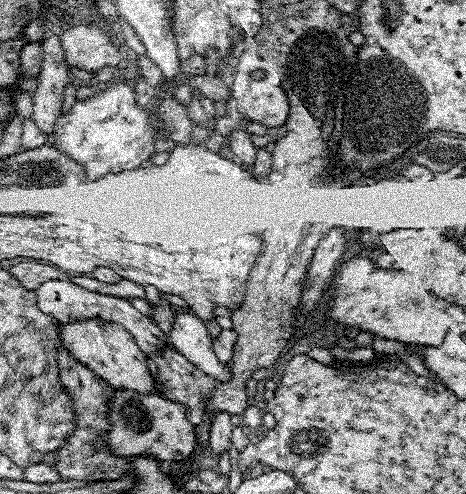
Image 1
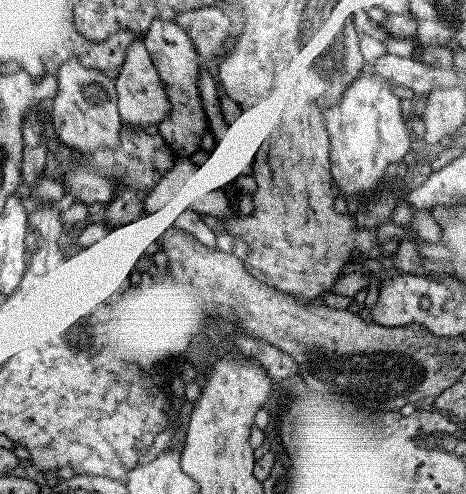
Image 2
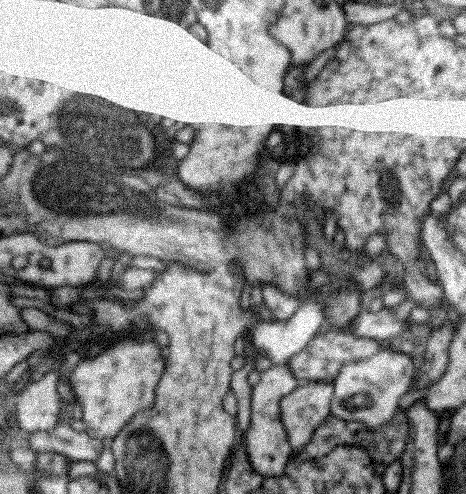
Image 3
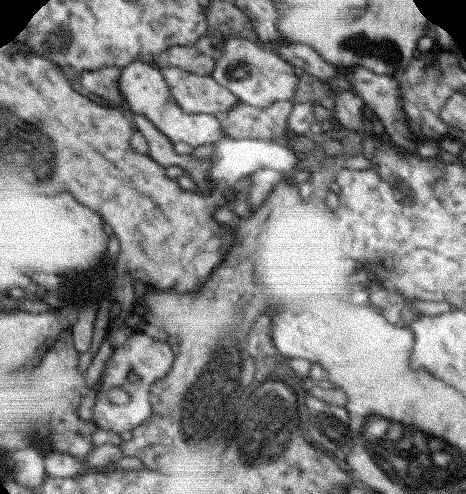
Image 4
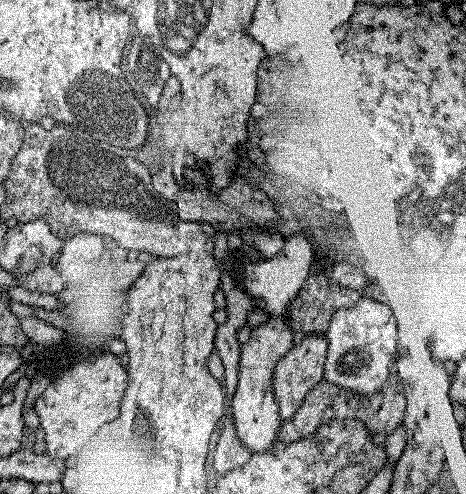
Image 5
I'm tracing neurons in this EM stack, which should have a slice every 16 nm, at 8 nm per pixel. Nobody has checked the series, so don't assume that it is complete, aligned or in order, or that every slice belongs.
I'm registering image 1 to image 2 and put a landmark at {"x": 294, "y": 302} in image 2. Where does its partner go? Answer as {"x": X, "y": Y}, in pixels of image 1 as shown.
{"x": 258, "y": 257}

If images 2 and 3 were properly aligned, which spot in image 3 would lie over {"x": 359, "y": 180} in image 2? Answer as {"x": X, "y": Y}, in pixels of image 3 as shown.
{"x": 135, "y": 353}

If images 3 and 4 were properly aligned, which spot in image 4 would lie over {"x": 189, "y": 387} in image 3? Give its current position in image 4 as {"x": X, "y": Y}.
{"x": 109, "y": 182}

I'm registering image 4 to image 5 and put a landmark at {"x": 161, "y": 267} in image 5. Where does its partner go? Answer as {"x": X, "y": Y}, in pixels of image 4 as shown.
{"x": 191, "y": 278}

